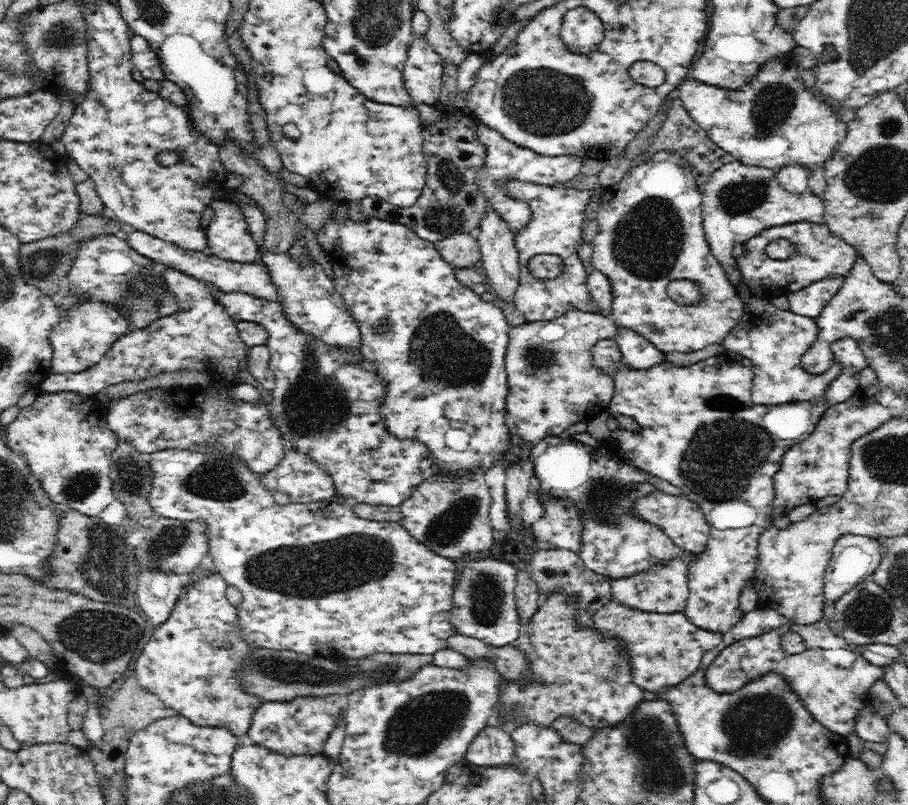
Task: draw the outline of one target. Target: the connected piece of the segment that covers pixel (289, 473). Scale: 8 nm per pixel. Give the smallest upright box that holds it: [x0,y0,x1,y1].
[263,448,336,505]

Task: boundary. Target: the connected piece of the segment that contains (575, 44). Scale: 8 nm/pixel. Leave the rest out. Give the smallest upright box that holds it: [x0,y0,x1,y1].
[560,7,603,53]

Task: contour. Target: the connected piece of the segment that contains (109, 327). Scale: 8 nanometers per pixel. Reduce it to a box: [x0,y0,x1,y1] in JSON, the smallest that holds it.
[50,293,132,375]

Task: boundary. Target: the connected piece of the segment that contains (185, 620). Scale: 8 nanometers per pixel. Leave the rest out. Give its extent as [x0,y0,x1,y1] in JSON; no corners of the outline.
[135,571,264,737]

